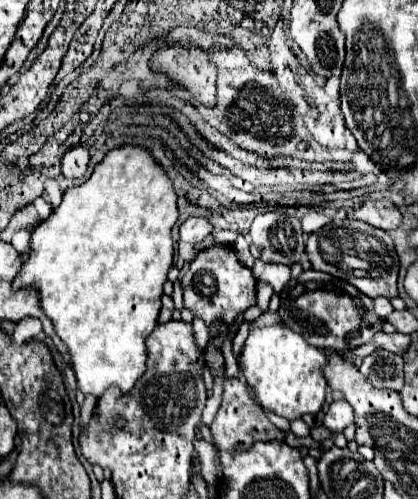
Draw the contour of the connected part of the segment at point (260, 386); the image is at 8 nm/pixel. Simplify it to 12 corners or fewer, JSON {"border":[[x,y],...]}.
{"border":[[254,328],[240,364],[258,402],[296,420],[326,398],[328,356]]}

